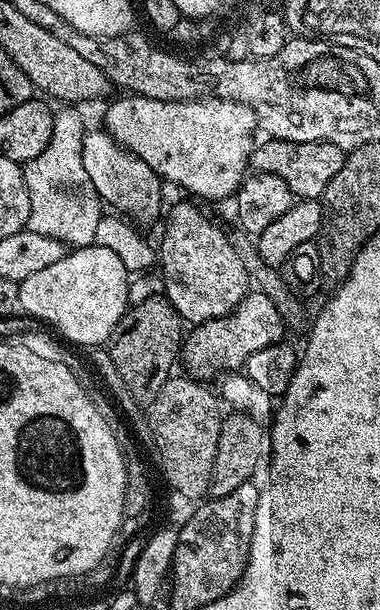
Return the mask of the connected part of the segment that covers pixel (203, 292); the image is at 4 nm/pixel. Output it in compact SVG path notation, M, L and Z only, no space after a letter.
M189 201L179 202L167 217L168 213L164 218L165 234L161 237L161 247L159 245L159 267L161 265L161 277L165 280L165 300L175 307L182 322L190 326L202 325L205 321L219 319L233 312L251 289L249 270L245 266L242 250L237 250L232 239L199 206Z

